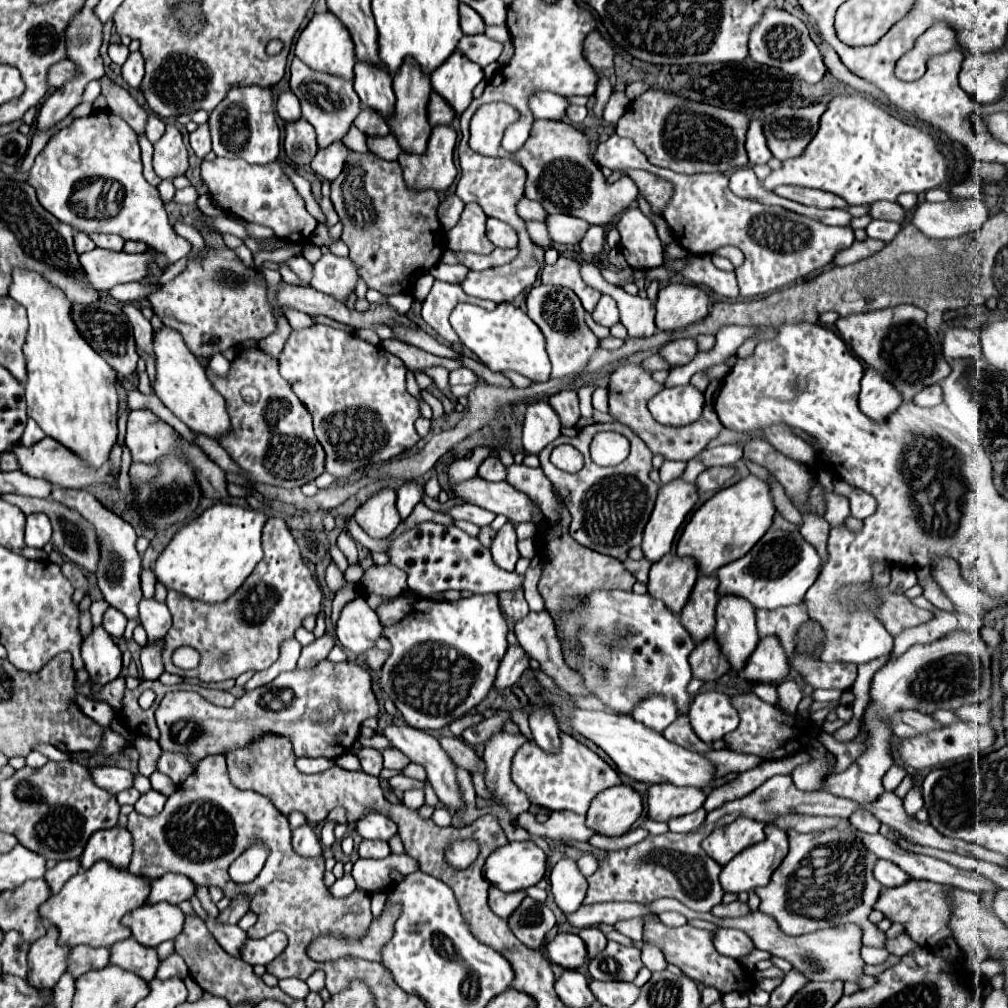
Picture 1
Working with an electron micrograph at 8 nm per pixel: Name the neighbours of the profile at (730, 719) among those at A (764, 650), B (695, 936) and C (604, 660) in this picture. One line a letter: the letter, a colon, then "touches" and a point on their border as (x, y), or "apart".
A: apart
B: apart
C: touches (689, 705)

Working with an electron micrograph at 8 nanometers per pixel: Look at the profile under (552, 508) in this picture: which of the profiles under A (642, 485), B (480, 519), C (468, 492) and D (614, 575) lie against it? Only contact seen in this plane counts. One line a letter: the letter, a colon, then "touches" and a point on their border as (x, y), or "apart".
A: touches (549, 481)
B: apart
C: touches (519, 490)
D: touches (560, 516)

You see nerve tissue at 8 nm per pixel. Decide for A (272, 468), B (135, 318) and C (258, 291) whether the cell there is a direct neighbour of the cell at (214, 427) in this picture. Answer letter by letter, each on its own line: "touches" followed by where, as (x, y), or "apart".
A: touches (223, 399)
B: touches (152, 341)
C: touches (183, 341)

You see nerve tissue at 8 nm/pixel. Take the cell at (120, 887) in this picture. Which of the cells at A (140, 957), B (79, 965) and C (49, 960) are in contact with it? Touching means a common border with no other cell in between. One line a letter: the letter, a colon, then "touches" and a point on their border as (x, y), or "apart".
A: touches (119, 941)
B: touches (90, 946)
C: touches (57, 936)

